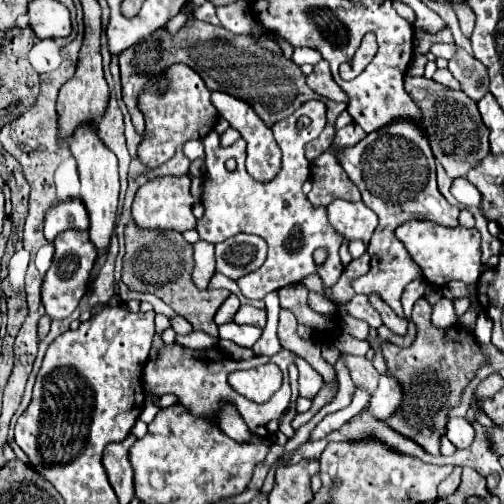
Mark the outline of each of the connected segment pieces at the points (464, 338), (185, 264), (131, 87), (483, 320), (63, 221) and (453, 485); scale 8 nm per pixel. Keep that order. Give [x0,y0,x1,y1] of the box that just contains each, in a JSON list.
[[382,298,484,454],[122,222,230,336],[118,18,322,134],[474,312,492,346],[44,198,88,242],[436,466,462,500]]

